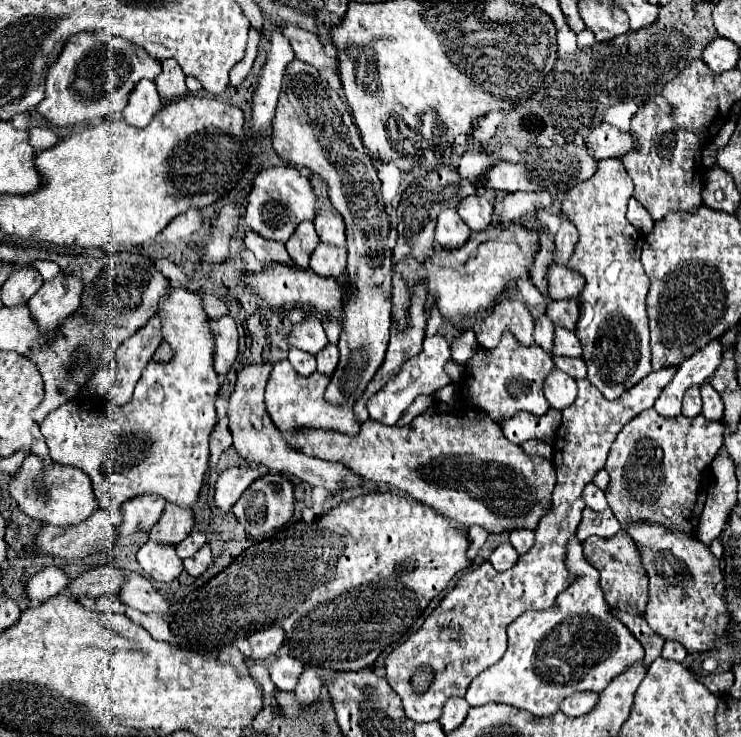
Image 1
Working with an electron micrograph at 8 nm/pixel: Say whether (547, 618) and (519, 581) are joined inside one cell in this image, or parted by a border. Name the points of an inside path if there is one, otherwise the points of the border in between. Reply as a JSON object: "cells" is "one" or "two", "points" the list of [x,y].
{"cells":"two","points":[[507,631],[508,626],[514,623],[515,619],[524,612],[552,607],[557,597],[565,589],[568,589],[571,584]]}

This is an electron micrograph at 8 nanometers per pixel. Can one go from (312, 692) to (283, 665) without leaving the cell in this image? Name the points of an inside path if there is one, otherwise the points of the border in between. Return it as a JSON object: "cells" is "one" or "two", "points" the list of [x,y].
{"cells":"two","points":[[294,691],[294,688],[297,686],[299,677],[301,676],[301,673],[303,673],[304,671],[304,664]]}

